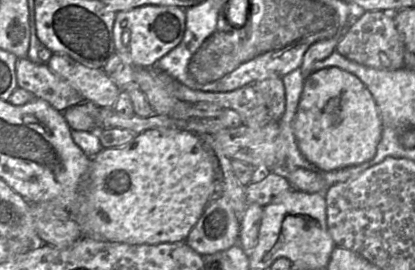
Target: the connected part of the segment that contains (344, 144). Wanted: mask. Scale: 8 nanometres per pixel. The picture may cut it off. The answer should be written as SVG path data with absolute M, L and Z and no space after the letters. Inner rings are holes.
M329 67L304 79L293 131L298 149L308 162L321 170L334 171L371 160L381 139L382 123L367 87L353 74Z

